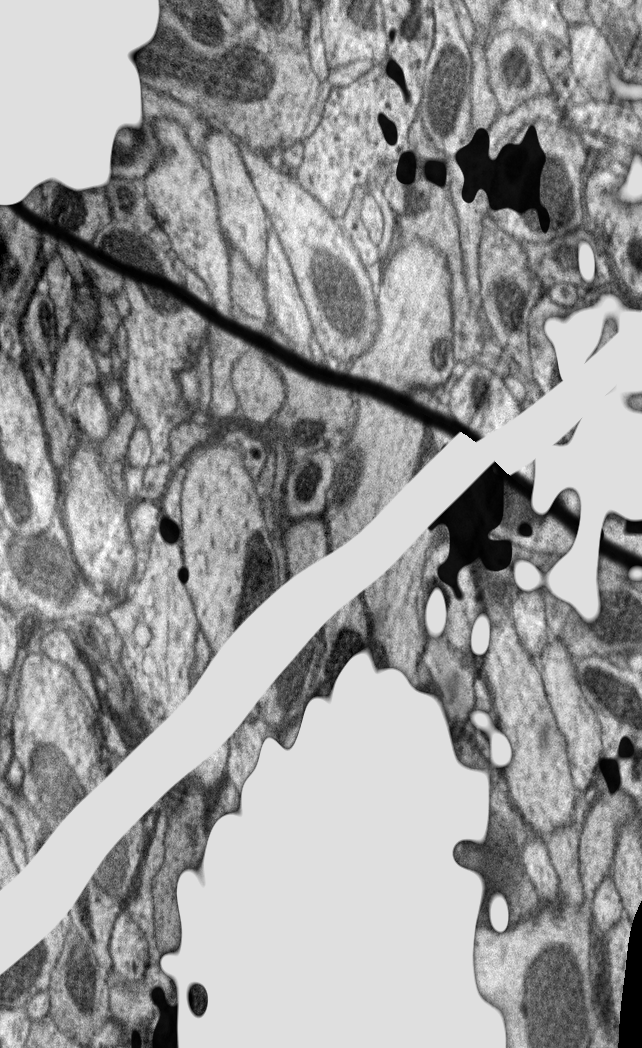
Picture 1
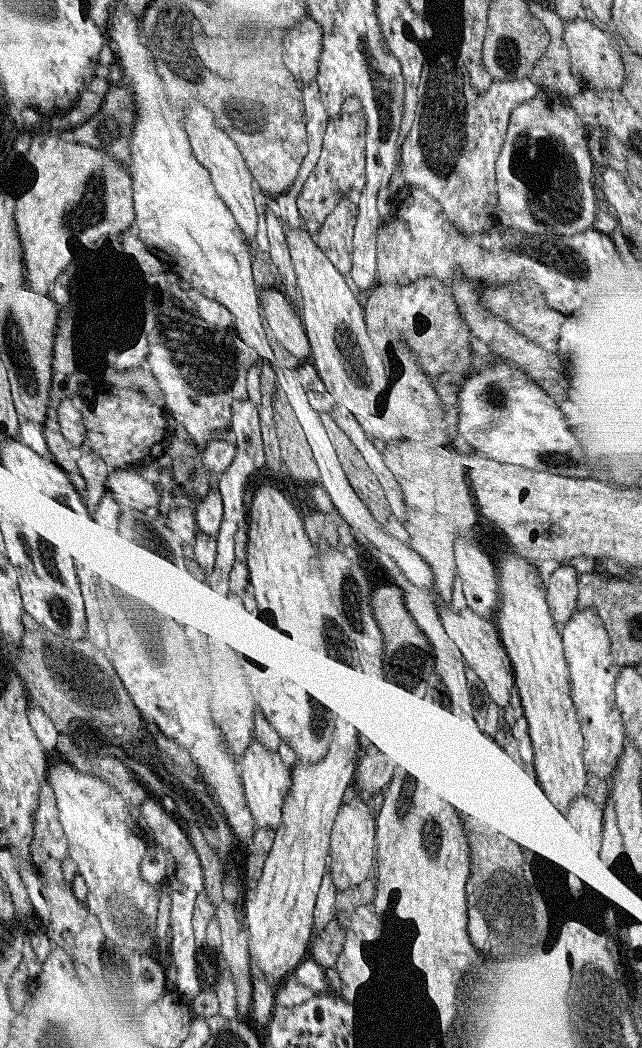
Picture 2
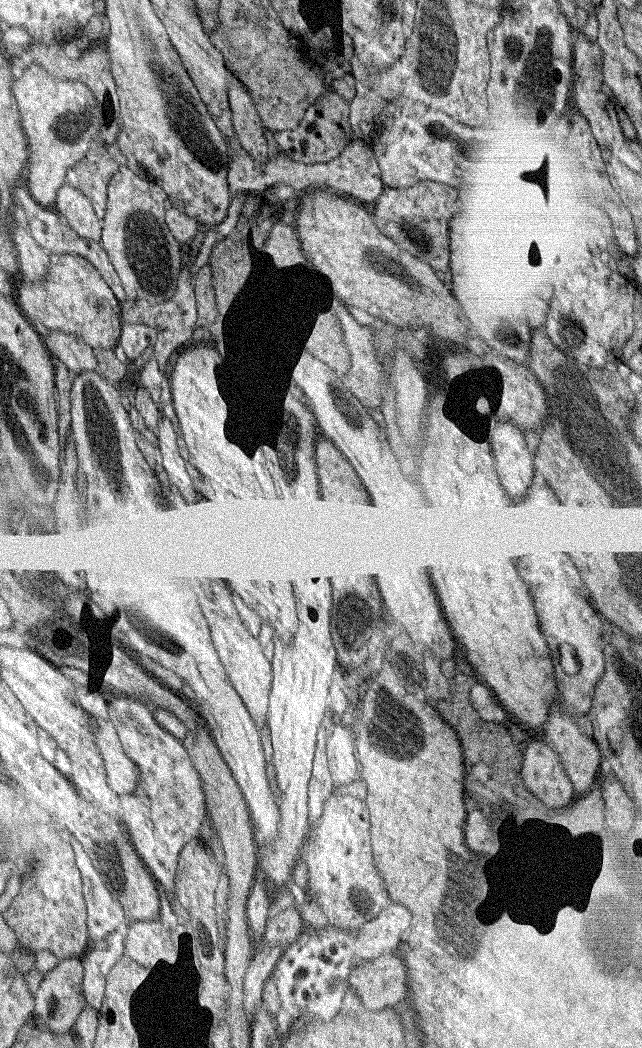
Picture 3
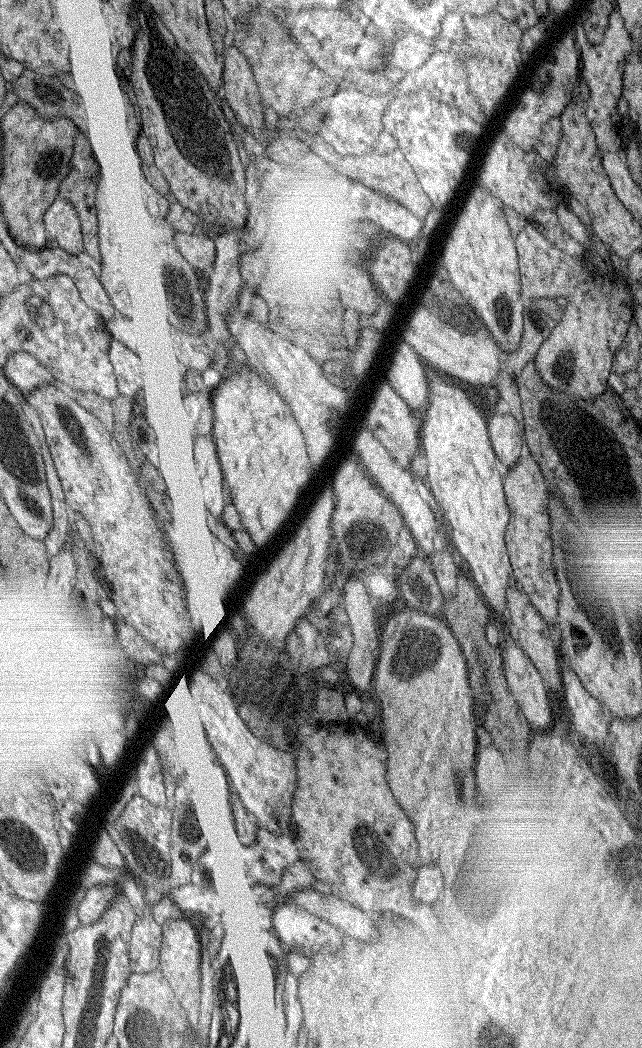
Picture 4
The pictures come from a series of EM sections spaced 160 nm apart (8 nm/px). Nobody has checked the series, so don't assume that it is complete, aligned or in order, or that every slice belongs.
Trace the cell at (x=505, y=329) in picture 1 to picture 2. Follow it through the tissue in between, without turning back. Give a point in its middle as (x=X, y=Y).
(x=520, y=300)

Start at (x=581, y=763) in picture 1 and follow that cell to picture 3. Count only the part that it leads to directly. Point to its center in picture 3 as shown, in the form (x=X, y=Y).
(x=569, y=613)

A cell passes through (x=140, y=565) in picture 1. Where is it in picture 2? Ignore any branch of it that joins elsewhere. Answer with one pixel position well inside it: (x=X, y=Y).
(x=219, y=515)

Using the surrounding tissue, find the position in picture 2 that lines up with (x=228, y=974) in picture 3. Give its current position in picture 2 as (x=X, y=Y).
(x=234, y=1019)

